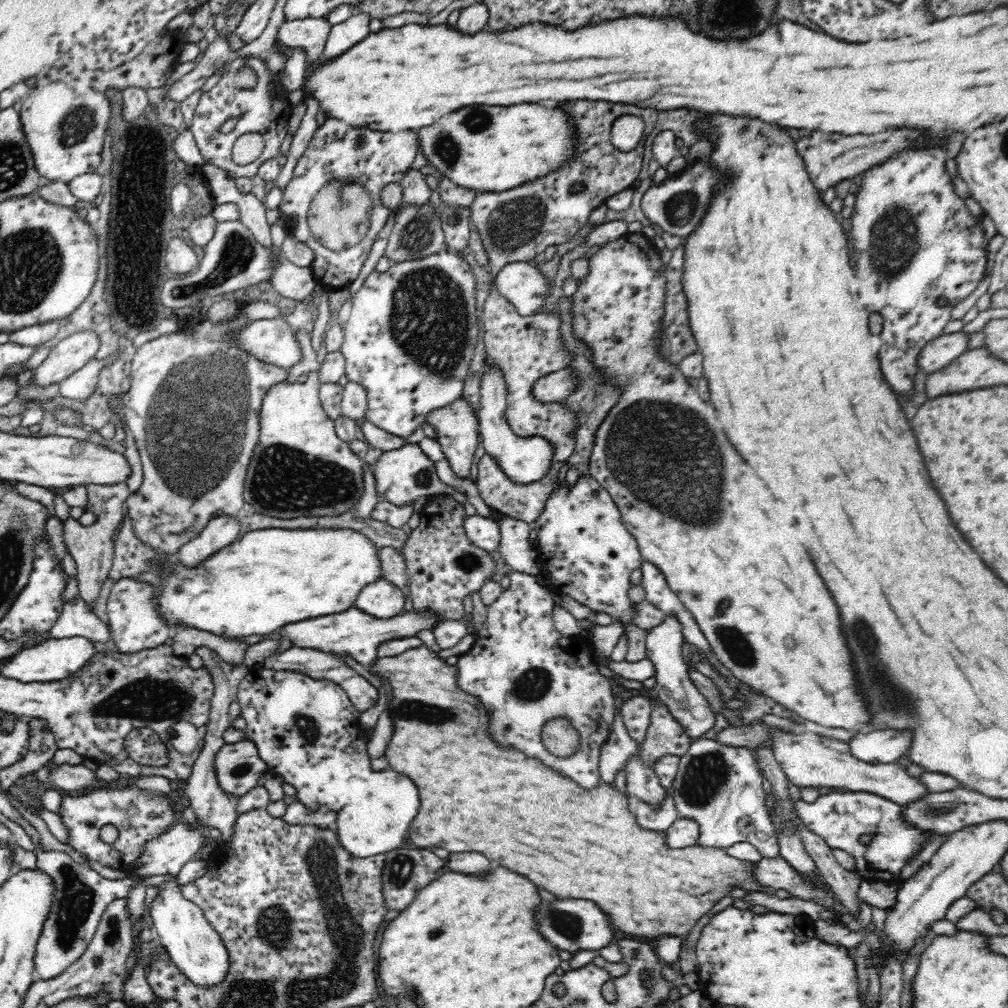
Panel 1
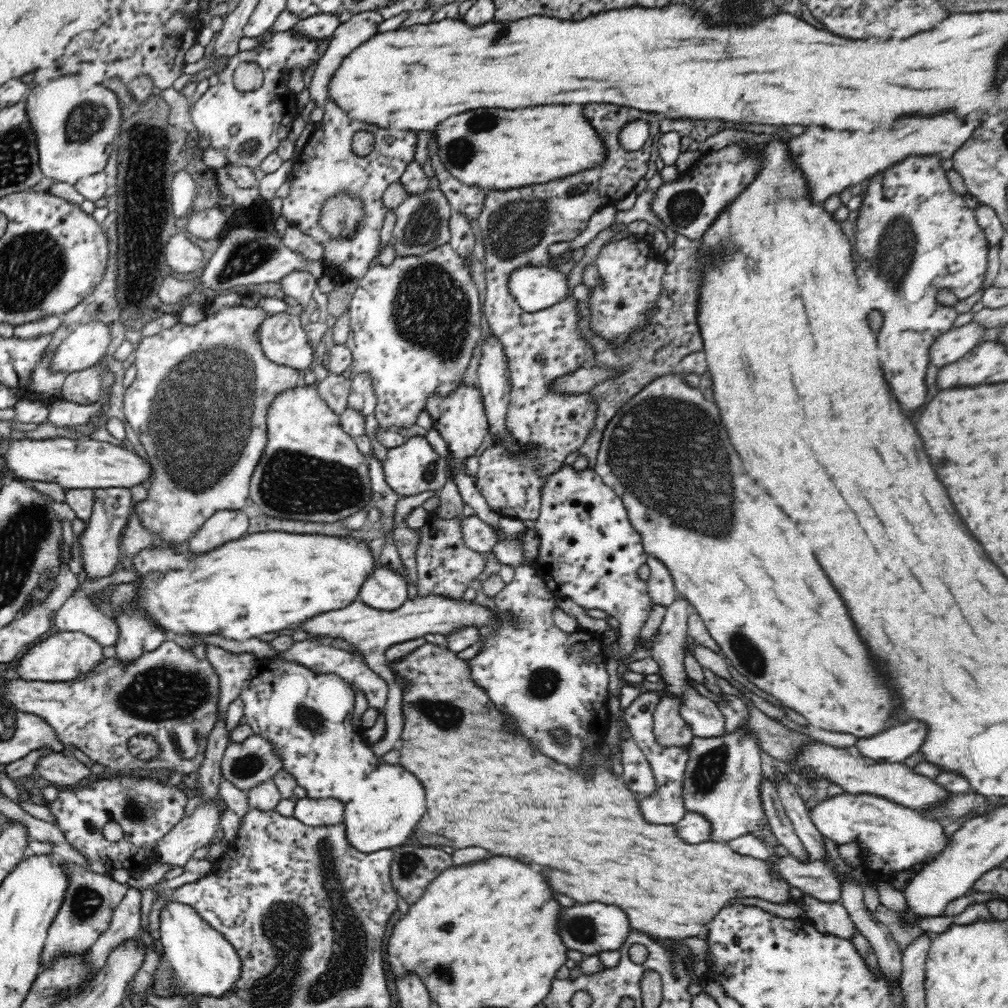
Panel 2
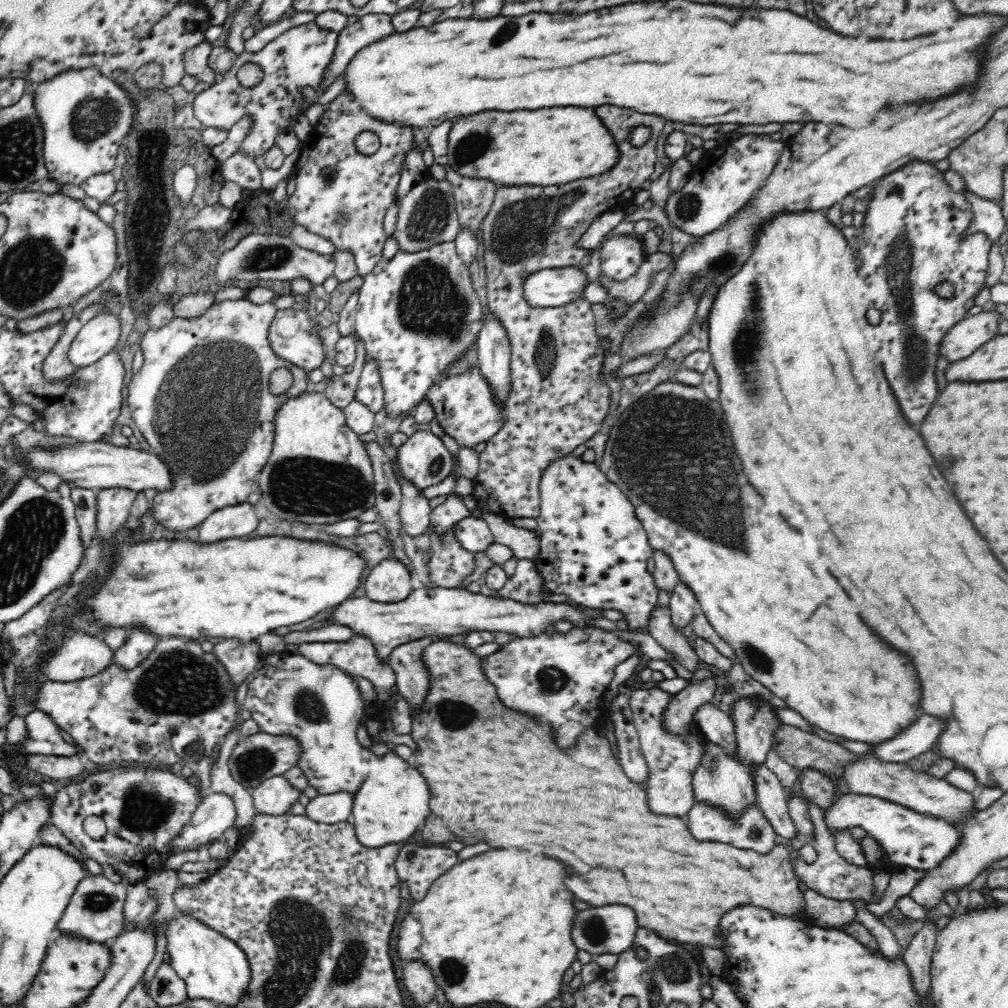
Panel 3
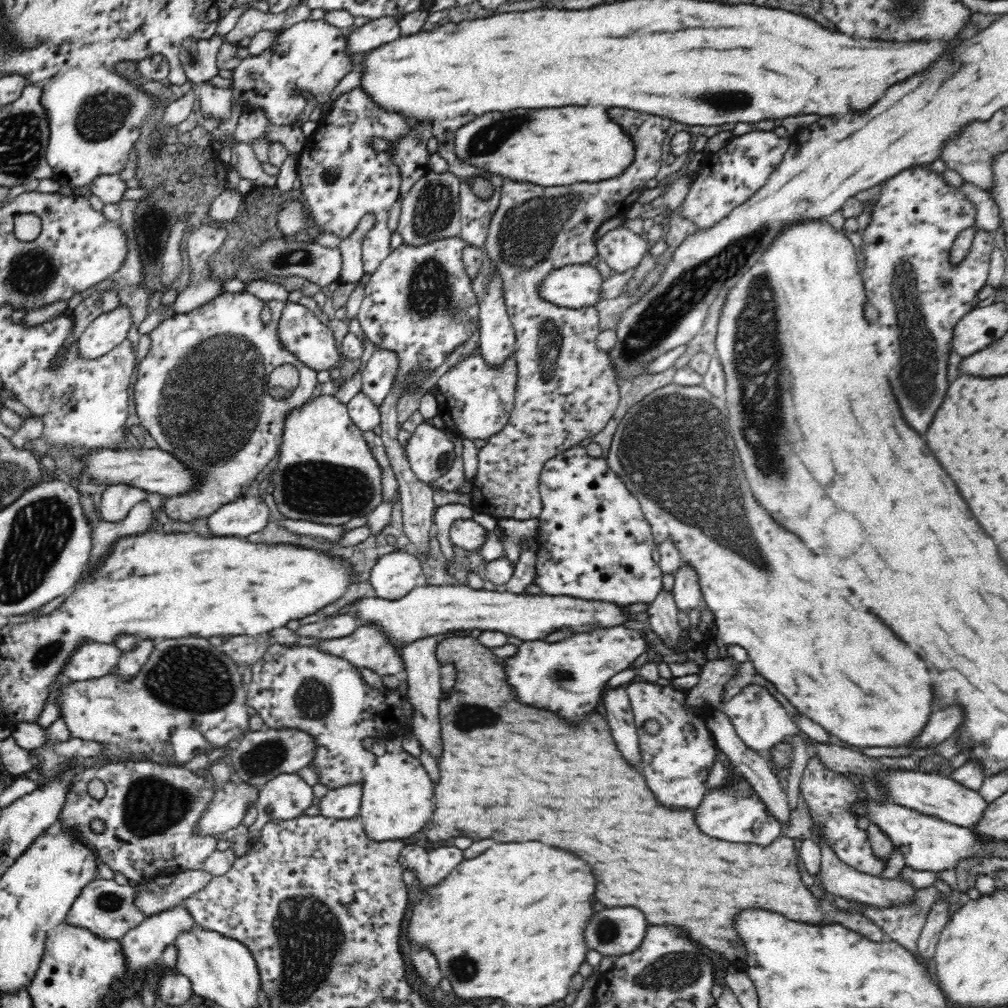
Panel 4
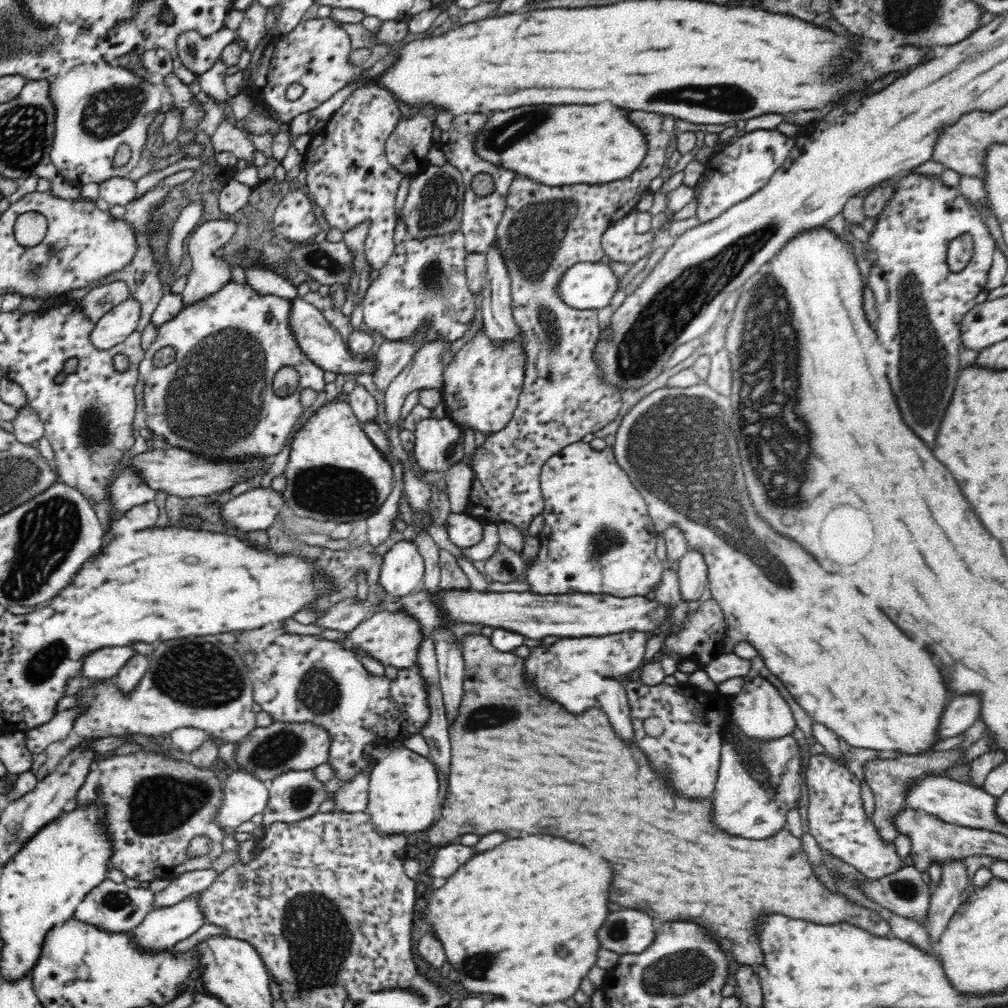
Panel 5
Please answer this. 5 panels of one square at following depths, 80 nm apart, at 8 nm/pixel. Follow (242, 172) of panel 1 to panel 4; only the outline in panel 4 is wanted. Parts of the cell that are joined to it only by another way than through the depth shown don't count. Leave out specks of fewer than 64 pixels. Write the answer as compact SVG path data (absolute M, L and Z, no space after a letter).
M305 20L280 32L272 46L259 55L248 55L241 59L232 70L228 87L222 89L205 82L199 84L195 106L202 117L218 122L229 120L234 108L239 106L243 107L243 111L264 113L264 117L274 126L288 126L296 124L304 110L306 98L302 93L311 92L317 103L327 103L334 86L352 70L354 64L352 59L346 57L346 40L342 29L324 20Z

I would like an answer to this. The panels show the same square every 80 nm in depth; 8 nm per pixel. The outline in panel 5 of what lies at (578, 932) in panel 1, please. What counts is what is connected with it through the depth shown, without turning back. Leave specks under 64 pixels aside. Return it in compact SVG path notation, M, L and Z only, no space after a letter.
M620 910L608 916L604 928L598 930L601 949L619 956L639 954L648 949L655 940L654 920L640 910Z

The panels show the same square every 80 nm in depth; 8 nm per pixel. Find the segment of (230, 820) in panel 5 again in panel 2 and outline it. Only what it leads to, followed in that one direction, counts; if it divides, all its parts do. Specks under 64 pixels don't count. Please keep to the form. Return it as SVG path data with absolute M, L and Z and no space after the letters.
M216 803L198 806L192 815L184 817L156 842L152 848L152 858L156 858L156 863L170 868L183 867L199 848L207 848L220 830L220 823L216 821L218 814L220 807Z

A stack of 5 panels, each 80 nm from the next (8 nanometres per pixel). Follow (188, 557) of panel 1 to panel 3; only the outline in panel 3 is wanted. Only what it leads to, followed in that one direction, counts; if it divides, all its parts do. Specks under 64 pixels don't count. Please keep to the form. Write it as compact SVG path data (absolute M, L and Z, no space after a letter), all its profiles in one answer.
M250 504L228 506L216 510L199 524L196 543L206 545L229 538L247 538L258 523L258 518Z

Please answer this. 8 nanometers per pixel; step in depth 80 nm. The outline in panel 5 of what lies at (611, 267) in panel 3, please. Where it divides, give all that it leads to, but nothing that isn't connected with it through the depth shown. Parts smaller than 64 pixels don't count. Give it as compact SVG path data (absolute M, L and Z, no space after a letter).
M631 217L616 224L613 230L606 230L601 239L604 255L610 261L621 262L632 266L640 258L646 256L652 250L654 236L651 232L645 234L634 234L630 230Z

